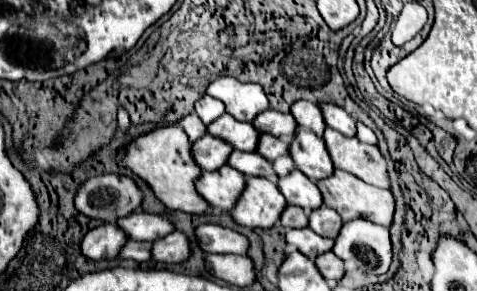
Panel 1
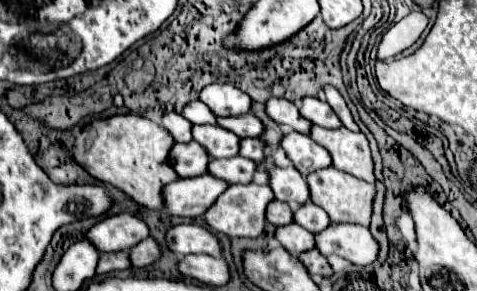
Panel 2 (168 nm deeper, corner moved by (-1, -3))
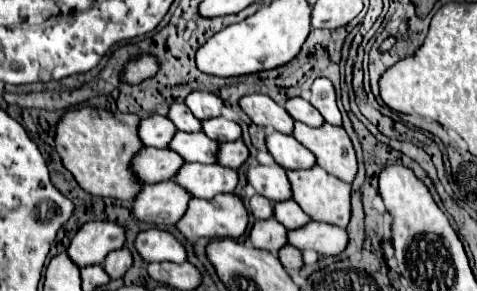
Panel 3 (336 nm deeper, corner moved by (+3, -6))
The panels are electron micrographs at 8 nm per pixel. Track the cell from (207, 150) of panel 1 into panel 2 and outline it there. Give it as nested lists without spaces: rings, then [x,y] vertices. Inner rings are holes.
[[[194,140],[172,146],[170,164],[180,178],[192,178],[192,176],[206,174],[208,162],[210,162],[208,152],[204,152],[204,148],[200,148],[200,144],[196,144]]]

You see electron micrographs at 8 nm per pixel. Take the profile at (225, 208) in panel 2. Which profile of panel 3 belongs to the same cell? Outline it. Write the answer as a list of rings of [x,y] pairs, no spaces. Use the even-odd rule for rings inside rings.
[[[222,193],[222,195],[216,195],[214,199],[192,199],[188,205],[188,211],[184,213],[184,219],[180,219],[176,227],[188,239],[200,239],[200,237],[240,239],[248,231],[248,219],[250,219],[250,211],[248,211],[246,199],[242,199],[236,193]]]

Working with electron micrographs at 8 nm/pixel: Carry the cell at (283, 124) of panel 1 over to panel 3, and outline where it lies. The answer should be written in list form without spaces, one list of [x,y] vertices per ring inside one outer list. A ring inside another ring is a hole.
[[[214,117],[214,119],[206,119],[202,121],[202,131],[206,135],[210,135],[212,139],[216,141],[236,141],[240,139],[242,131],[240,131],[240,125],[234,123],[234,121],[228,121],[224,117]]]

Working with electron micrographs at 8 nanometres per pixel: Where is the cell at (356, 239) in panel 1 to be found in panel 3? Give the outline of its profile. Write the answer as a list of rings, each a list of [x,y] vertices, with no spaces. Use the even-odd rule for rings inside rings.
[[[310,221],[308,225],[288,231],[288,241],[290,245],[298,247],[298,249],[312,249],[318,251],[320,255],[340,255],[348,243],[348,231],[330,223],[322,223],[322,221]]]

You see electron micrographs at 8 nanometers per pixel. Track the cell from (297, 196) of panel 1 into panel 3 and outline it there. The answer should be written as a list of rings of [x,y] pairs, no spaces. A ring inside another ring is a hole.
[[[256,165],[248,169],[248,183],[258,195],[270,199],[272,203],[292,199],[292,185],[286,171],[280,165]]]

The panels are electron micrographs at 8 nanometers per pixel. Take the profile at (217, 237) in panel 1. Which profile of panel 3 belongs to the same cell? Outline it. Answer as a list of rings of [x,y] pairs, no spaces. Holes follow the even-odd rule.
[[[148,229],[138,233],[136,237],[136,249],[142,255],[142,259],[150,261],[172,261],[172,263],[184,263],[188,261],[186,247],[164,229]]]

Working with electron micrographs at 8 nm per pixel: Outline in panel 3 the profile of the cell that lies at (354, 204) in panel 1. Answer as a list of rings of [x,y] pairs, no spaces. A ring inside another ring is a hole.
[[[322,167],[312,169],[298,169],[298,171],[286,171],[288,179],[292,183],[292,193],[296,203],[314,219],[314,221],[326,221],[332,225],[338,225],[342,229],[348,227],[352,211],[350,211],[350,195],[352,187],[350,183],[340,181],[338,177],[326,173]]]

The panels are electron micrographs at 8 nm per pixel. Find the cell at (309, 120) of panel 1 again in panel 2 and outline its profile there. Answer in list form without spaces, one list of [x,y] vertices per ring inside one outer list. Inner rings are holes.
[[[270,98],[270,100],[266,102],[266,114],[268,114],[274,122],[286,124],[286,126],[290,126],[292,130],[296,130],[296,132],[300,132],[300,134],[308,134],[308,132],[310,132],[310,126],[312,126],[312,124],[298,114],[296,104],[292,104],[290,100]]]

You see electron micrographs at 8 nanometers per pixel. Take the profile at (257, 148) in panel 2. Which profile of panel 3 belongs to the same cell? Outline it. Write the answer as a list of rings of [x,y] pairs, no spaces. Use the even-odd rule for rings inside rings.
[[[242,139],[230,141],[230,143],[220,143],[218,163],[222,163],[224,167],[238,169],[248,159],[248,155],[250,155],[250,151],[248,151],[248,147],[244,145]]]

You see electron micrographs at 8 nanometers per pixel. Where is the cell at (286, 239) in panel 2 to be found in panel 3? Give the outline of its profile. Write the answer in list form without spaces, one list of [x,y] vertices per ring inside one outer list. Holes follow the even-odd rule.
[[[276,219],[256,221],[250,231],[250,243],[258,249],[276,253],[288,245],[288,229],[280,225]]]

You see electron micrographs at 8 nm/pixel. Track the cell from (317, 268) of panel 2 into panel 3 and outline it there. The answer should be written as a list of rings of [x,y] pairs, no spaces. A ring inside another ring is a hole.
[[[288,245],[288,247],[280,249],[280,251],[278,251],[278,257],[280,257],[282,265],[284,265],[290,273],[292,273],[292,271],[300,271],[300,269],[304,267],[302,251],[300,251],[300,249],[296,249],[296,247],[292,247],[292,245]]]

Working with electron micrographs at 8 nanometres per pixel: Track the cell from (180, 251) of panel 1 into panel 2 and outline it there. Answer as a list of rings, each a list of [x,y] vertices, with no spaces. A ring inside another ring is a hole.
[[[148,238],[148,240],[142,240],[140,244],[136,244],[136,248],[130,248],[128,256],[130,256],[130,264],[134,268],[142,268],[160,258],[160,248],[154,242],[154,238]]]

